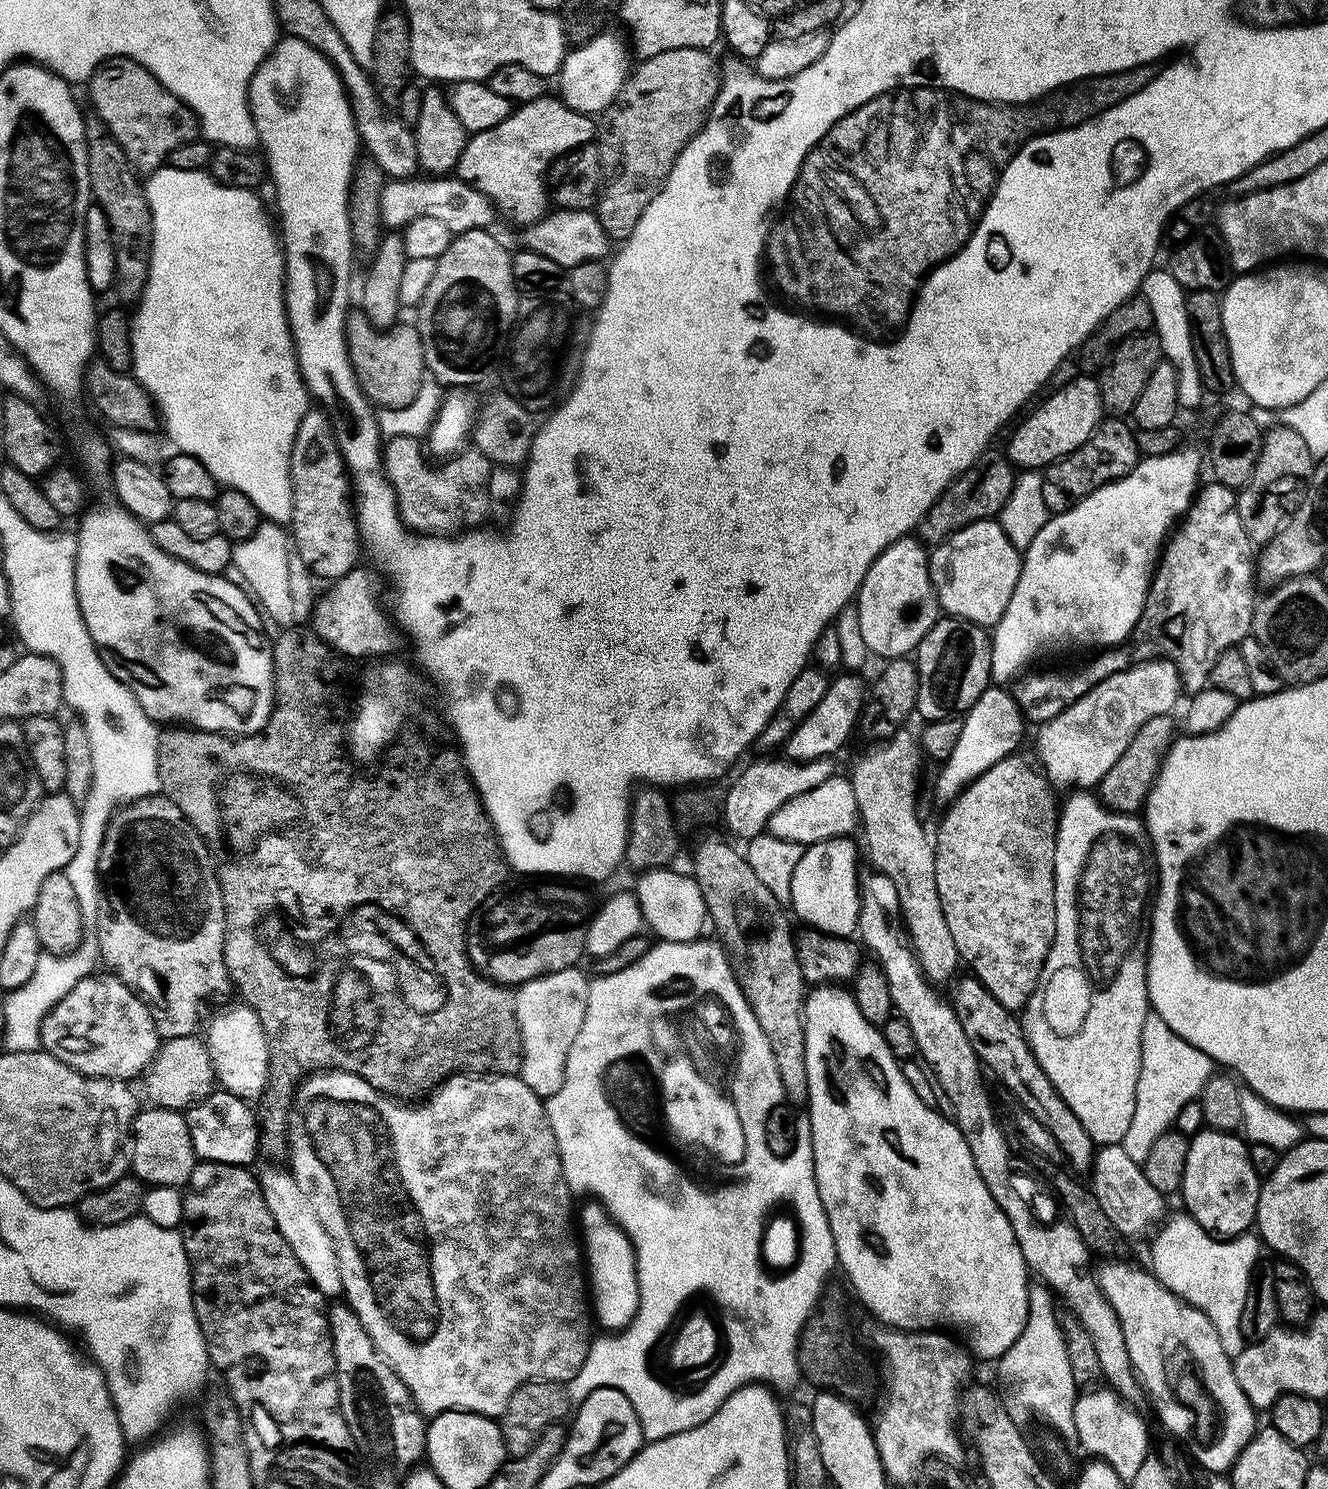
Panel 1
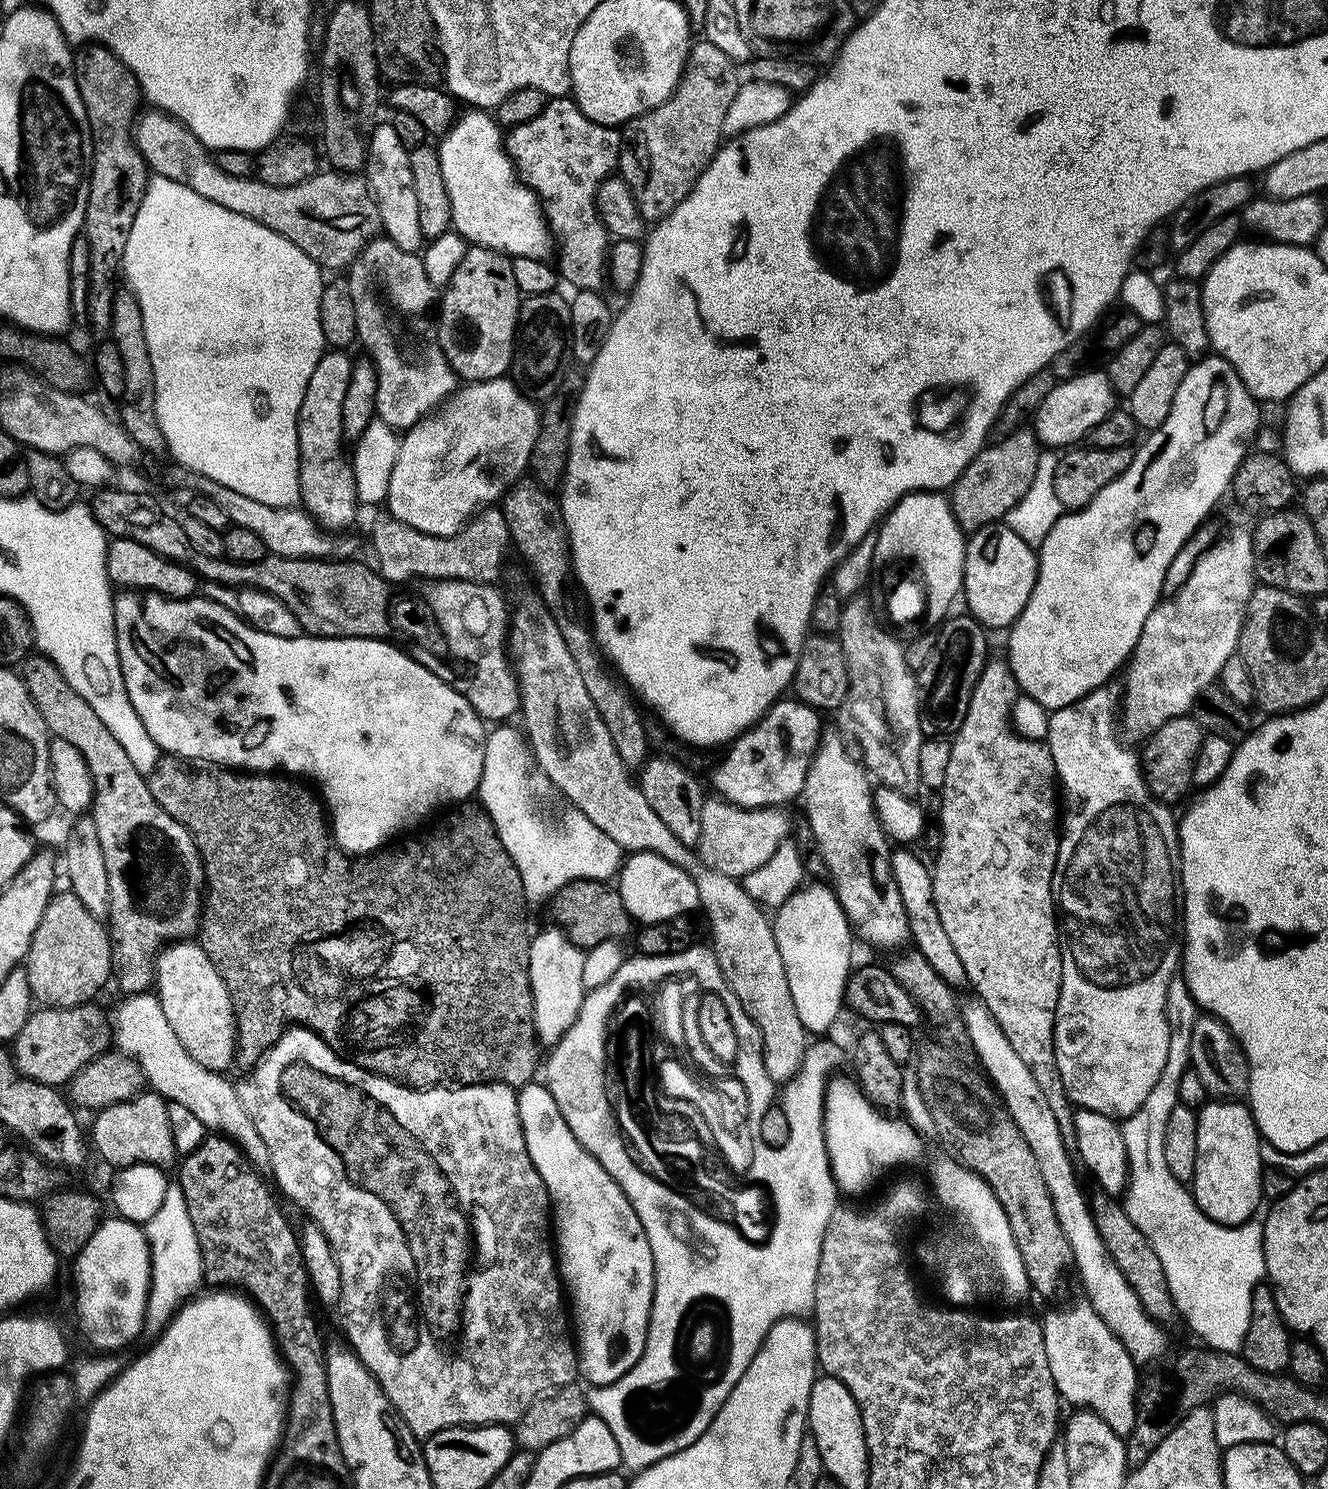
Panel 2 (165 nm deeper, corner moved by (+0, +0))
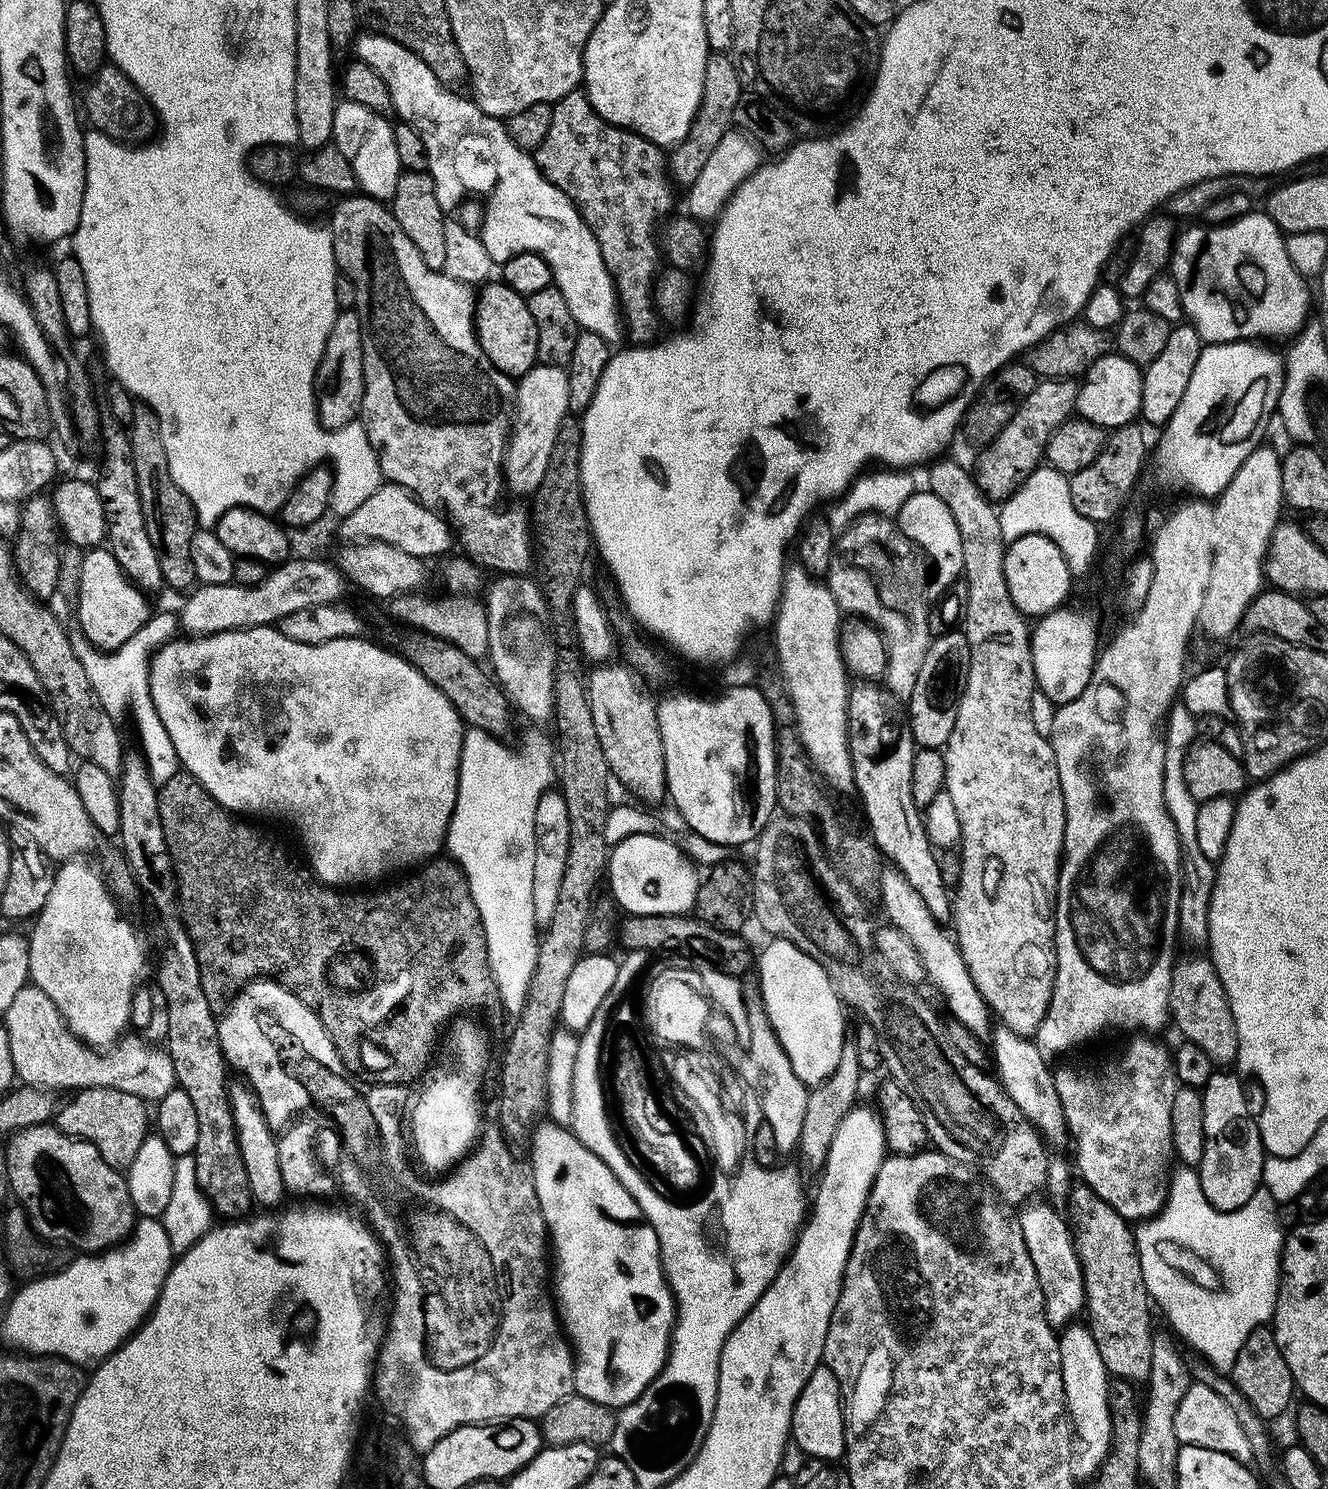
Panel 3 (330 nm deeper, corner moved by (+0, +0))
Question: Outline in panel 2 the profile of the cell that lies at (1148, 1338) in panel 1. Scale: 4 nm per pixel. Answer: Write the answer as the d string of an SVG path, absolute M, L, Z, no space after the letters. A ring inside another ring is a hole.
M973 1000L964 1004L961 1014L981 1069L993 1084L1008 1116L1018 1126L1023 1140L1030 1146L1031 1153L1038 1162L1038 1172L1054 1202L1054 1214L1058 1214L1058 1226L1062 1226L1062 1234L1066 1234L1066 1242L1070 1242L1075 1271L1080 1271L1080 1280L1084 1283L1083 1295L1094 1306L1102 1322L1106 1322L1106 1326L1110 1326L1113 1334L1120 1339L1122 1346L1126 1346L1130 1358L1137 1366L1144 1366L1151 1360L1158 1359L1168 1348L1168 1340L1164 1337L1165 1329L1146 1314L1142 1302L1138 1302L1138 1294L1134 1294L1130 1282L1122 1278L1122 1270L1114 1266L1114 1258L1110 1258L1098 1234L1098 1226L1094 1226L1092 1209L1086 1194L1084 1196L1080 1190L1072 1166L1073 1159L1063 1147L1058 1122L1046 1094L1043 1094L1038 1082L1031 1077L1030 1070L1023 1065L1022 1058L1015 1053L1006 1034L1002 1033L1002 1028L983 1003Z

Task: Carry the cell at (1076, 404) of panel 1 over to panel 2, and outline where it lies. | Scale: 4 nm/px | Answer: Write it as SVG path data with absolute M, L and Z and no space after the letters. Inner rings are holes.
M1107 371L1079 372L1061 379L1042 401L1042 406L1038 406L1034 417L1034 431L1036 439L1045 449L1064 450L1069 446L1079 445L1088 432L1094 430L1094 426L1098 426L1098 422L1102 422L1102 418L1106 418L1106 414L1117 407L1118 393L1108 380Z

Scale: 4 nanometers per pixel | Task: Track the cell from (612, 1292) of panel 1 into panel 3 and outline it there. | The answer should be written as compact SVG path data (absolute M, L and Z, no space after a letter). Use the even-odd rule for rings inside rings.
M551 1120L541 1121L533 1131L530 1146L530 1151L532 1150L530 1171L535 1178L538 1202L542 1206L544 1223L548 1226L550 1248L554 1253L554 1303L558 1309L560 1323L572 1345L576 1361L575 1391L594 1402L602 1402L607 1408L613 1410L625 1408L627 1404L642 1395L646 1386L650 1386L653 1378L664 1368L664 1362L668 1359L668 1346L672 1343L672 1325L676 1323L676 1302L672 1299L672 1289L664 1278L664 1266L660 1263L660 1243L656 1237L656 1231L648 1225L638 1202L624 1189L620 1179L567 1127Z

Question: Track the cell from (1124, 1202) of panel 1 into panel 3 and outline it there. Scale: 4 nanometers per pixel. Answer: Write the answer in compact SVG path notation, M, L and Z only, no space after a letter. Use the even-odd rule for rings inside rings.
M999 1025L993 1029L990 1048L993 1053L993 1065L996 1071L998 1070L996 1078L1007 1096L1050 1144L1060 1144L1063 1141L1065 1143L1068 1138L1067 1124L1057 1096L1055 1077L1051 1069L1048 1070L1047 1059L1035 1041L1029 1037L1018 1036L1008 1027Z

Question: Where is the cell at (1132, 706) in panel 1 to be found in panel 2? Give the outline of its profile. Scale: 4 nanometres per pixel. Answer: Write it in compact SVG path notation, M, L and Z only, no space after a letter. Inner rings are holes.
M1247 527L1232 528L1224 540L1217 539L1200 553L1184 585L1175 589L1169 600L1161 599L1149 614L1126 664L1128 673L1124 676L1124 692L1122 688L1122 728L1127 735L1129 732L1139 738L1151 736L1170 718L1191 713L1192 703L1206 689L1213 687L1222 666L1226 666L1226 658L1237 655L1240 647L1240 631L1244 625L1244 612L1252 597L1257 564L1251 531Z

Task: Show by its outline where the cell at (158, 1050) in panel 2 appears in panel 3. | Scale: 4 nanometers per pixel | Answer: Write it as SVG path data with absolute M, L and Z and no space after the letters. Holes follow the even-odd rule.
M27 984L18 992L17 997L10 1004L10 1009L2 1018L2 1024L7 1030L7 1037L10 1038L10 1054L14 1061L17 1079L29 1087L49 1090L110 1088L134 1094L145 1102L159 1102L177 1085L173 1060L169 1058L165 1049L153 1043L143 1042L141 1037L136 1038L130 1034L123 1037L108 1051L100 1053L85 1044L68 1028L67 1021L57 1006L47 997L46 992L36 985Z

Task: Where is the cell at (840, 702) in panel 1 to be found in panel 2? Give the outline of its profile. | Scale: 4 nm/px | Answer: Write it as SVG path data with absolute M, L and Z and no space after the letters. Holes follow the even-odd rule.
M781 698L777 700L756 724L752 725L751 728L748 728L741 736L736 737L735 740L727 745L726 751L728 751L728 753L721 758L720 765L712 772L712 784L716 787L715 795L742 808L774 808L777 806L790 805L788 803L790 803L795 796L797 799L797 797L803 793L806 774L808 773L808 764L812 761L812 754L816 751L822 739L822 731L820 732L820 716L821 713L817 711L817 709L810 707L808 704L801 704L800 701L795 698Z

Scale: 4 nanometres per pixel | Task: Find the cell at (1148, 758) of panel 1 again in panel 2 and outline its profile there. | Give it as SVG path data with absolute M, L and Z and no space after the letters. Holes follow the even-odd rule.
M1190 714L1175 716L1170 718L1158 731L1152 733L1143 741L1144 752L1139 753L1140 766L1144 770L1144 780L1148 783L1149 790L1152 795L1160 799L1164 804L1176 806L1176 803L1187 794L1188 791L1193 791L1194 785L1192 775L1194 774L1194 762L1198 758L1198 750L1202 746L1205 738L1205 731L1201 728L1195 718Z

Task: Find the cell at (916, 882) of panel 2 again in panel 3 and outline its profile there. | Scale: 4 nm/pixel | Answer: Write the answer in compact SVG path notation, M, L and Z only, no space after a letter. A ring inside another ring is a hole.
M857 683L848 693L848 734L852 778L855 791L860 791L860 800L864 803L863 819L866 821L867 831L881 855L890 861L897 871L905 876L907 882L910 882L910 886L922 896L922 901L934 919L939 922L951 921L954 916L954 900L950 895L950 888L944 885L944 872L936 861L938 852L928 840L928 831L924 828L921 809L917 808L914 802L914 794L910 794L910 770L914 767L917 747L912 742L912 732L902 715L901 701L897 700L887 687L879 683Z

